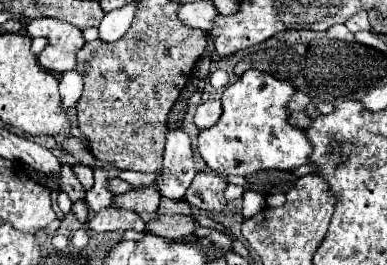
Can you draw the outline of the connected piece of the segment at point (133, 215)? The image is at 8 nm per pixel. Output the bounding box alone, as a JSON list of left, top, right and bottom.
[87,208,145,232]

